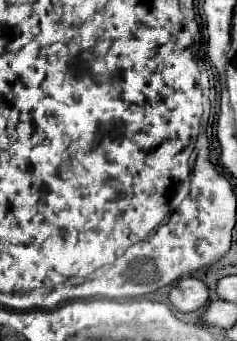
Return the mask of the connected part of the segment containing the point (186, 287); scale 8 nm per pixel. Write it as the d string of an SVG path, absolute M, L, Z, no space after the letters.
M181 278L169 290L169 300L179 312L195 312L209 304L209 290L197 278Z

